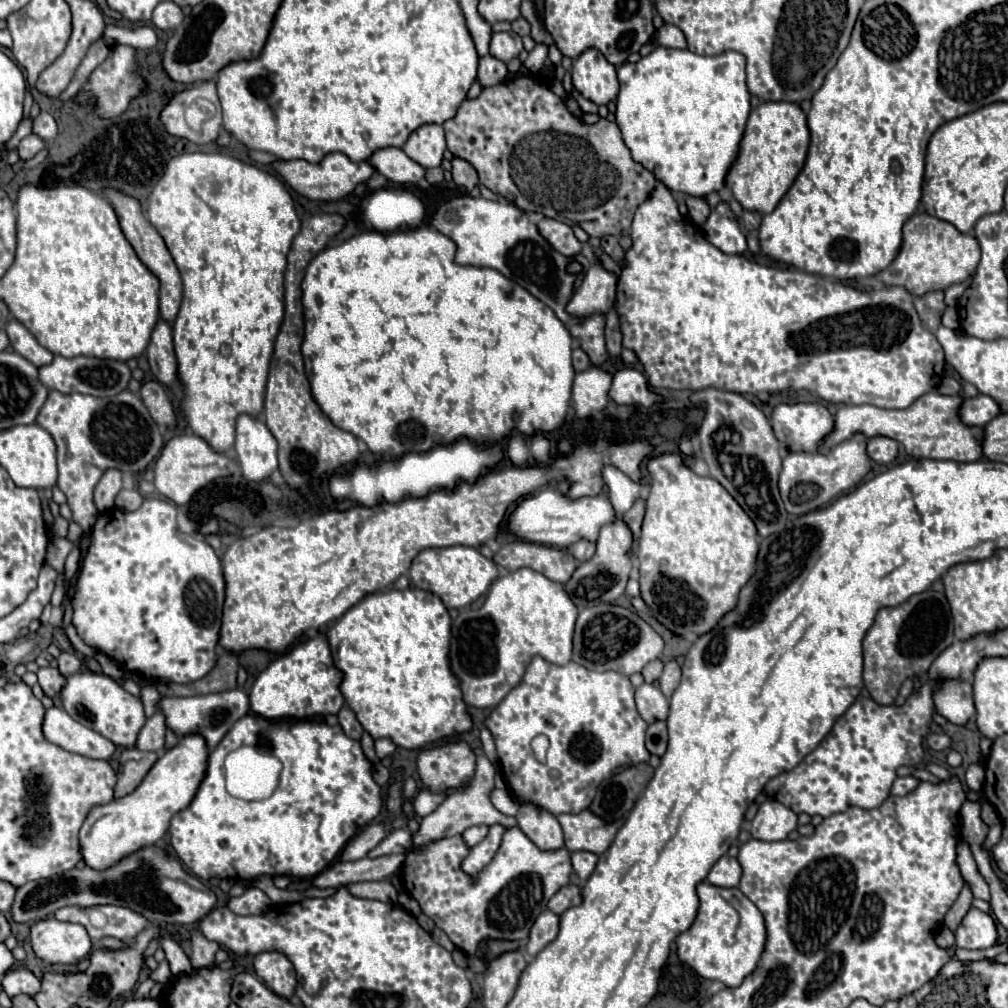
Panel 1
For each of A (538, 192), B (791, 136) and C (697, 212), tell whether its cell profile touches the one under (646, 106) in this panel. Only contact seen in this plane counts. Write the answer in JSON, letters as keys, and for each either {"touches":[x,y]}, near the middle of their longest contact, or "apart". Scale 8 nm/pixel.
{"A":{"touches":[632,155]},"B":{"touches":[738,148]},"C":{"touches":[694,196]}}

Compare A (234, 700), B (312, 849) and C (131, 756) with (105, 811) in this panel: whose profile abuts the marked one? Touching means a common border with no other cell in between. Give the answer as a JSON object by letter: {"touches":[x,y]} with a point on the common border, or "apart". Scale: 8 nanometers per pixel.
{"A":{"touches":[198,733]},"B":{"touches":[194,794]},"C":{"touches":[141,781]}}

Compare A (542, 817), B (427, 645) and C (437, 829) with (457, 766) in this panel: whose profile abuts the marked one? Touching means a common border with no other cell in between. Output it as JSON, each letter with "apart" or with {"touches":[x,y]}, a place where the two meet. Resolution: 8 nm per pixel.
{"A":"apart","B":{"touches":[439,743]},"C":{"touches":[474,770]}}

